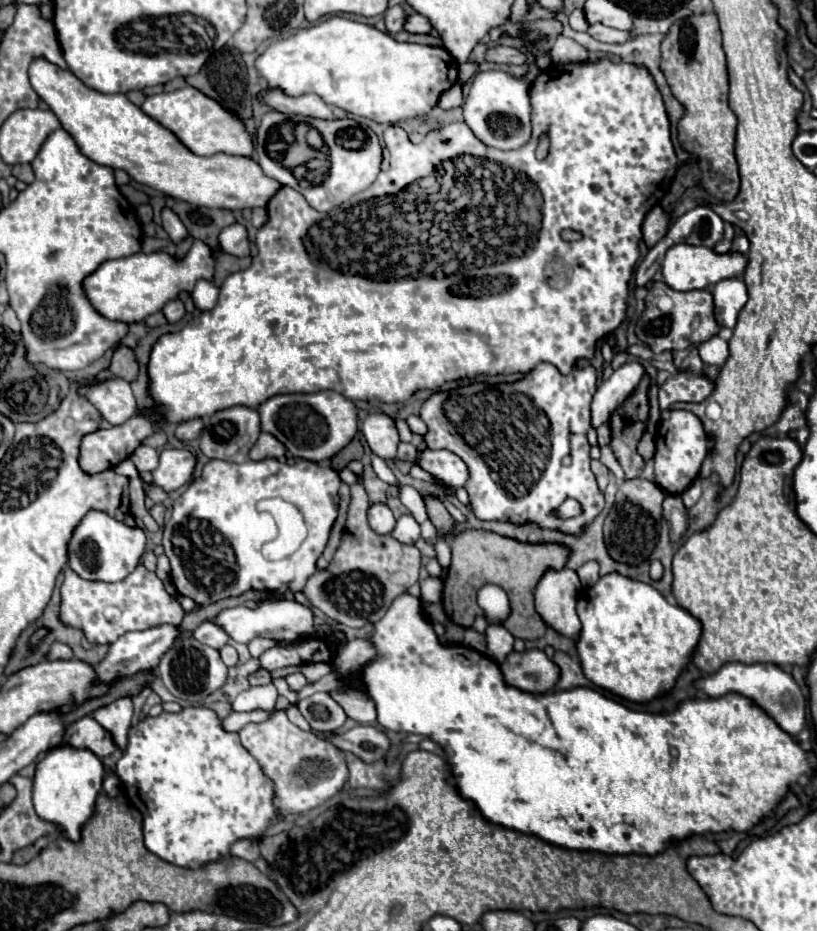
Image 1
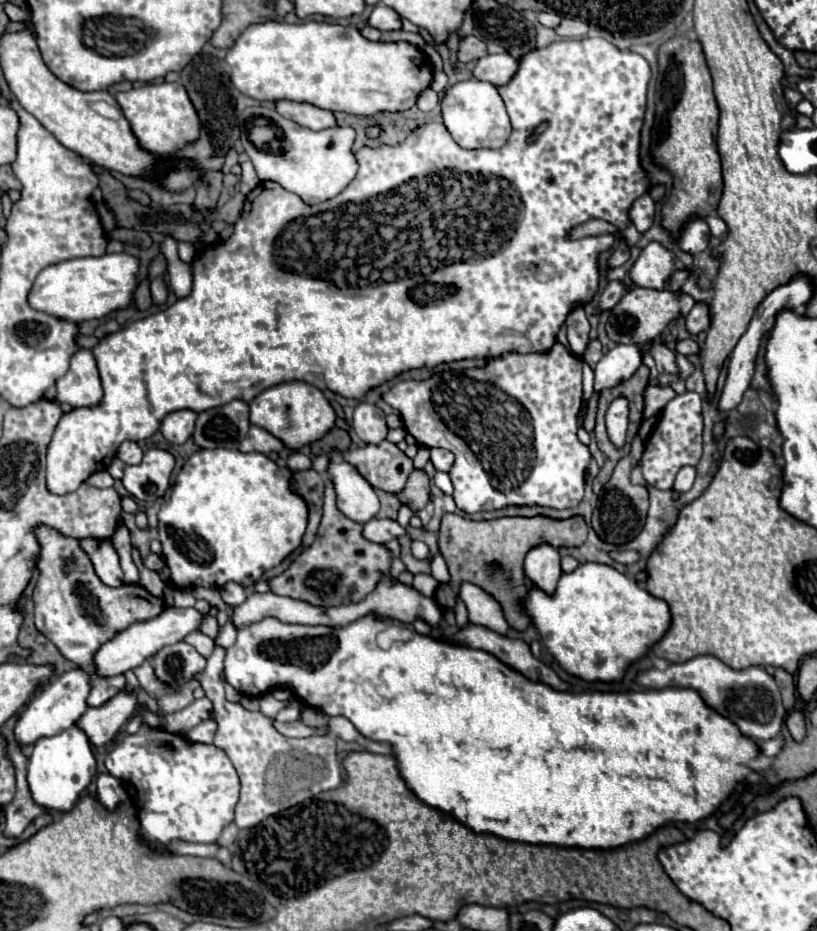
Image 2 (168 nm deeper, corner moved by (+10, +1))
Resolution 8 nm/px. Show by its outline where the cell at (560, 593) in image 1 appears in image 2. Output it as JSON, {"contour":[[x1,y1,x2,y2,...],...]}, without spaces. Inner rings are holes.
{"contour":[[538,545,534,547,524,561,526,579,532,587,542,589,544,593,554,593,562,569,560,569,560,553,552,545]]}

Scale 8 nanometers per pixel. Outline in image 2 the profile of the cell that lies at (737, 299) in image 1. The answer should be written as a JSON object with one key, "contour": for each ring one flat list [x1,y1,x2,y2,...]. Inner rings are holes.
{"contour":[[700,301,692,307,692,311,686,317,686,329,694,335,710,329,710,305]]}

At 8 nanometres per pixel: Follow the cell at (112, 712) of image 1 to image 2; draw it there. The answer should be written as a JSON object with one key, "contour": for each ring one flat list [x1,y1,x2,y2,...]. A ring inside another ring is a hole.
{"contour":[[38,527,36,529,38,539,40,539,40,561,38,561,38,585,36,585,36,593,34,593,34,621,36,621,36,629,46,635,58,649,60,653,68,659,78,663,78,667,86,669,92,675,92,691,88,697,88,705,90,707,98,707,104,705,106,701,110,701,110,697,114,697,114,693,120,693,126,685,126,679,122,675,118,677,96,677,94,675,94,667,92,667,92,655,96,653,96,649,106,643,108,639,114,637,114,633,126,629,128,625,136,623,136,621,146,621,152,619,156,615,160,615,164,611,164,597,154,597,148,591,116,591,114,587,104,585,98,575,92,569,90,559,86,557,86,553,80,549,78,539,72,537,64,537,54,529,48,527]]}

